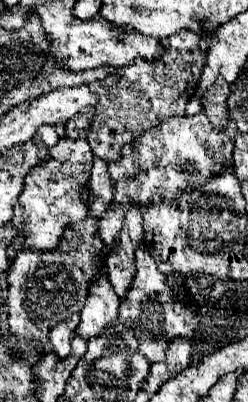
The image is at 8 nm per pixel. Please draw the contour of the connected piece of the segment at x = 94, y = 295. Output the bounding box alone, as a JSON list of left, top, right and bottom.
[76,273,120,339]

